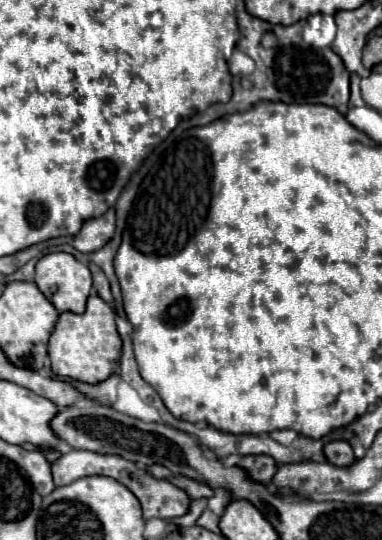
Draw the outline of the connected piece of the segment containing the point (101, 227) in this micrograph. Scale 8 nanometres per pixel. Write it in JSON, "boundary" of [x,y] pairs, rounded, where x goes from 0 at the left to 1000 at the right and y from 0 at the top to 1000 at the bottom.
{"boundary":[[[291,383],[275,398],[238,406],[217,417],[207,435],[191,439],[191,457],[212,469],[243,469],[264,461],[301,431],[301,387]]]}

